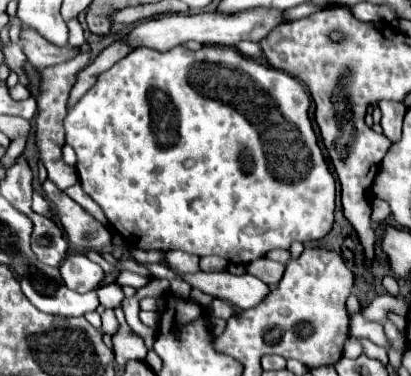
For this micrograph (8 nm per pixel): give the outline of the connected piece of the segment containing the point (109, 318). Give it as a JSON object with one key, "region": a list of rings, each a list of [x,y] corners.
{"region":[[[106,309],[106,313],[102,315],[102,333],[106,333],[106,335],[114,335],[116,331],[118,331],[118,321],[116,321],[116,315],[114,315],[114,311],[112,309]]]}

